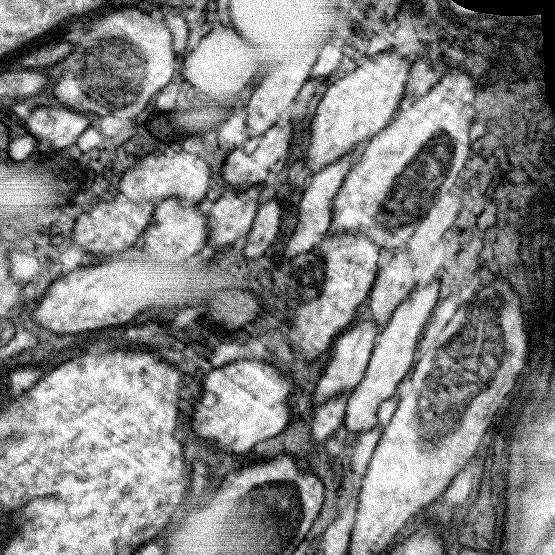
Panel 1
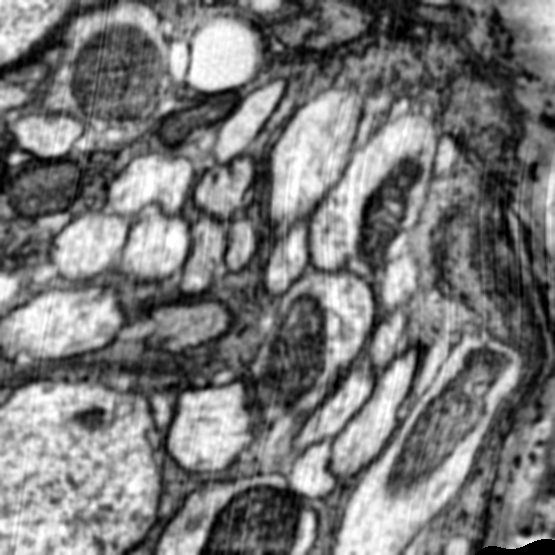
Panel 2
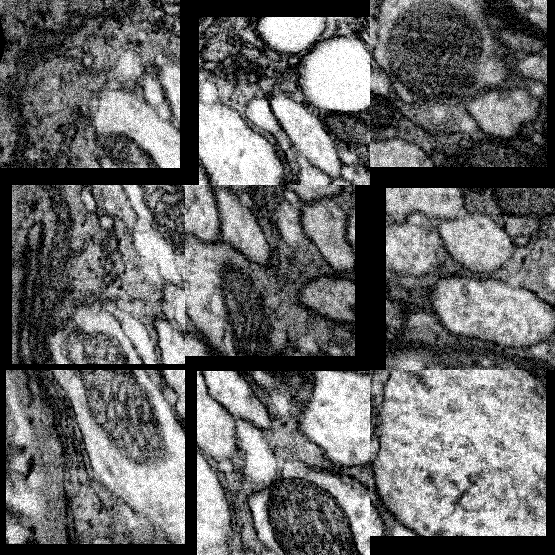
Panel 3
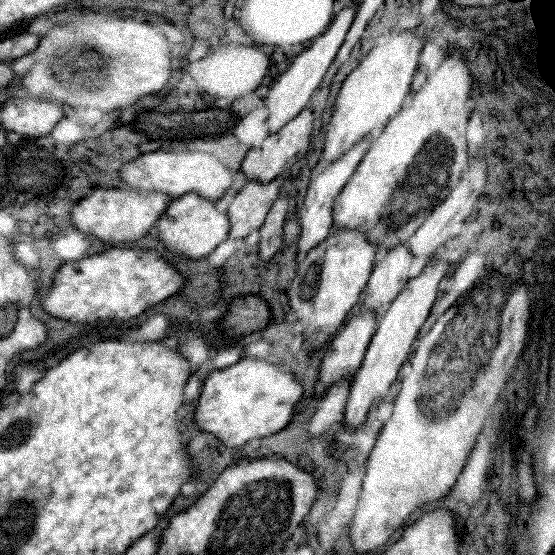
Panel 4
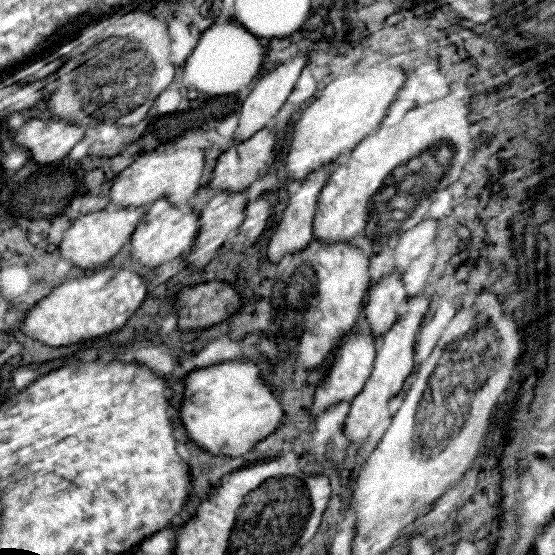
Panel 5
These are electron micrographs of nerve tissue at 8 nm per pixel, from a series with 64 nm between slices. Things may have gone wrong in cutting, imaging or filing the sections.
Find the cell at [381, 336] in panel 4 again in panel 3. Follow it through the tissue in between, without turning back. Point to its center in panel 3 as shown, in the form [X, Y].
[207, 424]

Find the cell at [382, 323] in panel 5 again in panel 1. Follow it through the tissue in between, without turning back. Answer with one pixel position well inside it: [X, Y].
[393, 288]

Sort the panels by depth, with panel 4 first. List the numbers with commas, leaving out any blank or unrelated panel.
4, 1, 5, 3, 2

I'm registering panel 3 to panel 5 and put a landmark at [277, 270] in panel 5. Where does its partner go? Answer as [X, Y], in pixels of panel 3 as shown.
[254, 262]

